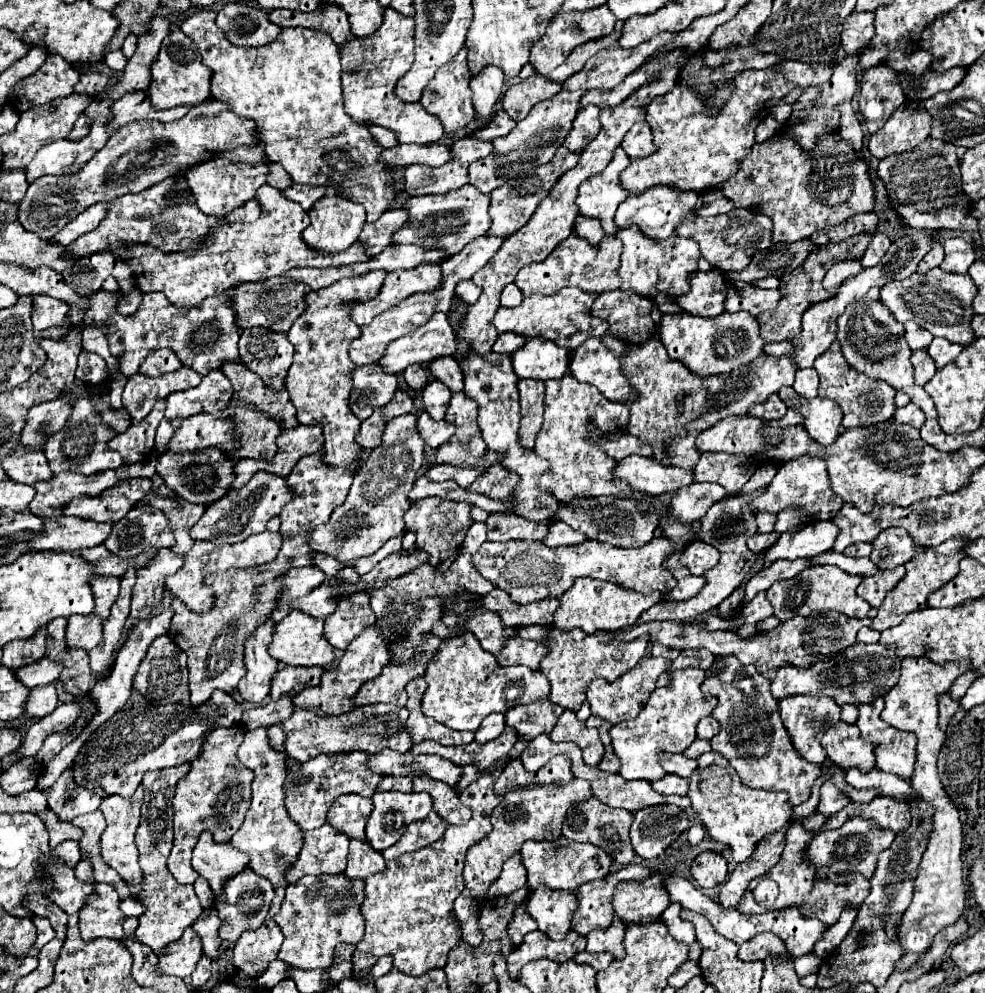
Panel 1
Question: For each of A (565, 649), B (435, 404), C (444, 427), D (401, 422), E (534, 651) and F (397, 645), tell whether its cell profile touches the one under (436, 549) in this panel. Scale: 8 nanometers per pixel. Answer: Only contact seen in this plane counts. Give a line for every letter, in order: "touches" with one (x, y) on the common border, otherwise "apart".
A: apart
B: apart
C: apart
D: touches (403, 515)
E: apart
F: touches (465, 536)

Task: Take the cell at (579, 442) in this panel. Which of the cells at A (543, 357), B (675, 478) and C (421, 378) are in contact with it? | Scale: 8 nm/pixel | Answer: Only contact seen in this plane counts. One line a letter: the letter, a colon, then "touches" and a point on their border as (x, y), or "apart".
A: touches (556, 378)
B: touches (620, 479)
C: apart

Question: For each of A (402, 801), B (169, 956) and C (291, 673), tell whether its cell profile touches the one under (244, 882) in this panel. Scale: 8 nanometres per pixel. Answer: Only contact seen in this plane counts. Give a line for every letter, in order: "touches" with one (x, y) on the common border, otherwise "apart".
A: apart
B: apart
C: apart

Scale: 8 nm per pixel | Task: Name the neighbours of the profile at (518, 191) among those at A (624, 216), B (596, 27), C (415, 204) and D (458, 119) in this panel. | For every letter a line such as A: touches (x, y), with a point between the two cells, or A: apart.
A: apart
B: apart
C: touches (488, 214)
D: apart

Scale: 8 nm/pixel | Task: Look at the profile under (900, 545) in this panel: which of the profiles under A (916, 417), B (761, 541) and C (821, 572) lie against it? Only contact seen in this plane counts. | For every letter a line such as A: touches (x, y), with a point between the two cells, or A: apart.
A: apart
B: apart
C: apart

